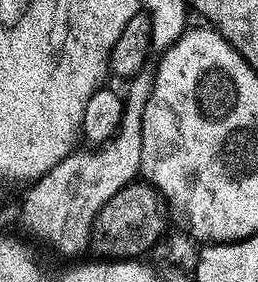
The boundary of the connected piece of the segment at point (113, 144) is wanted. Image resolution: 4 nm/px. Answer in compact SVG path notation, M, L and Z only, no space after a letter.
M141 73L137 75L135 78L131 80L127 85L128 93L126 92L126 98L123 100L124 102L124 116L121 119L120 128L114 136L108 142L101 144L97 147L89 148L90 151L83 151L83 149L77 150L73 152L71 155L67 155L62 161L58 163L54 167L54 169L50 169L42 176L41 179L35 180L27 188L28 191L24 195L24 200L20 203L20 227L22 230L25 231L23 234L27 236L29 240L37 239L40 243L45 243L46 246L49 247L52 251L57 251L60 255L65 255L68 258L68 261L75 260L77 257L83 256L80 255L85 250L86 252L89 250L90 247L90 240L92 237L92 226L96 224L96 218L98 217L98 213L102 209L102 205L106 205L106 201L110 201L110 197L114 197L114 193L118 193L124 187L127 187L129 183L133 182L141 174L141 161L142 161L142 113L146 109L146 101L150 97L150 93L152 92L152 75L148 73Z

